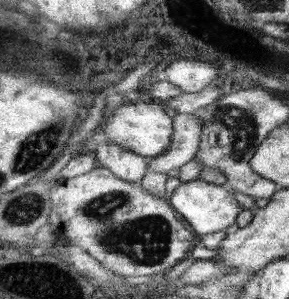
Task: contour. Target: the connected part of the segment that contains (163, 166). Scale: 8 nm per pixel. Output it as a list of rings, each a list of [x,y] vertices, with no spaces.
[[[176,114],[173,117],[173,144],[167,152],[150,160],[148,170],[169,174],[171,170],[189,164],[201,147],[203,125],[200,114]]]

